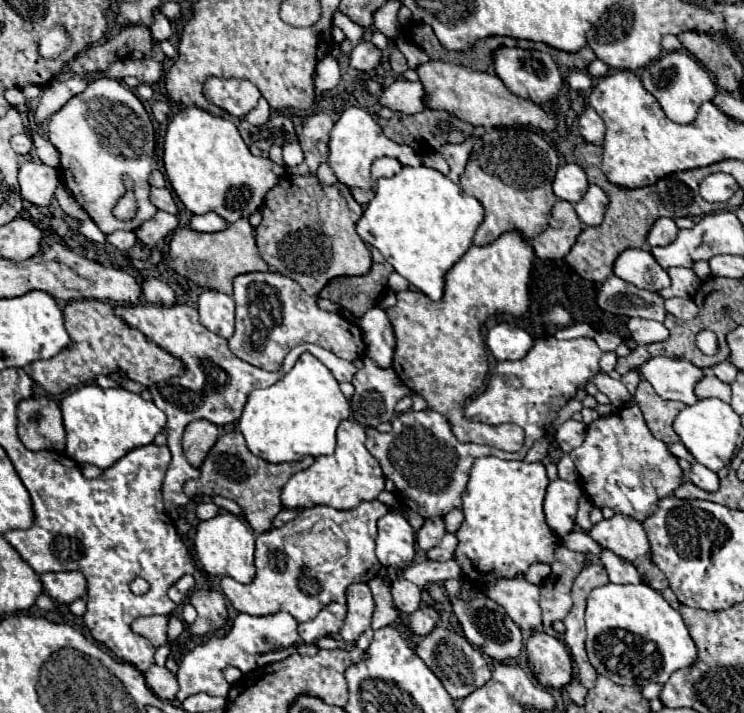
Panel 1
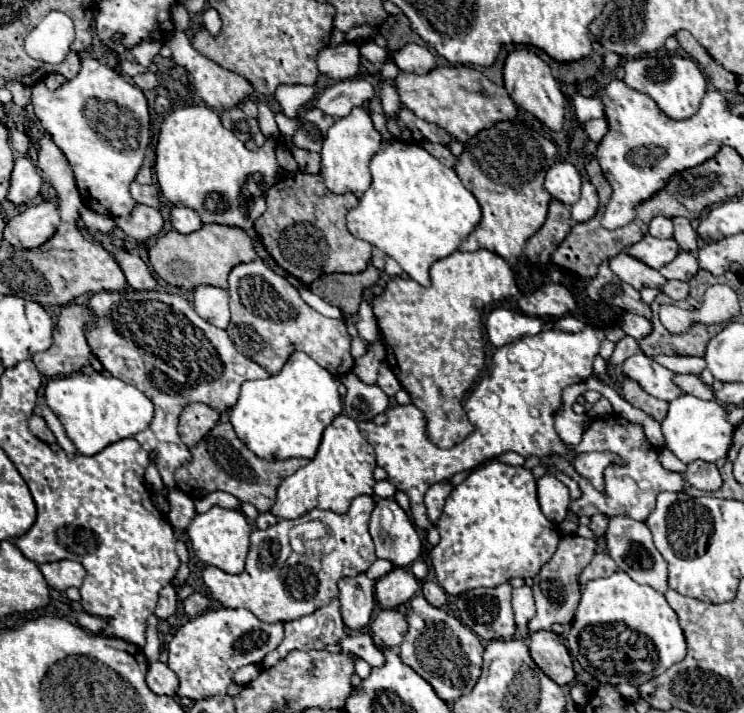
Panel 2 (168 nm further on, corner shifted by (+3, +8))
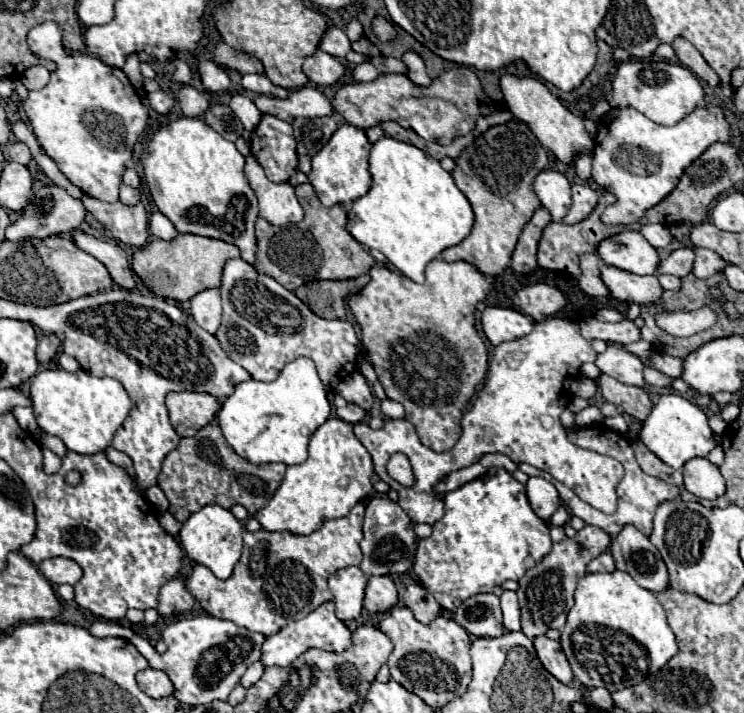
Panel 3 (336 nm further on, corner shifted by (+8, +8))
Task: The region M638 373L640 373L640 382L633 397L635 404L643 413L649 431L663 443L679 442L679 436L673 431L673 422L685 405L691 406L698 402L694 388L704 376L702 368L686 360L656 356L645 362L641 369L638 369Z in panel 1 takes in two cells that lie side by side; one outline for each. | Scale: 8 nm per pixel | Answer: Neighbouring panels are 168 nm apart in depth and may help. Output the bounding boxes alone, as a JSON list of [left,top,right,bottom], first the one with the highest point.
[[638,356,703,406],[633,379,685,443]]

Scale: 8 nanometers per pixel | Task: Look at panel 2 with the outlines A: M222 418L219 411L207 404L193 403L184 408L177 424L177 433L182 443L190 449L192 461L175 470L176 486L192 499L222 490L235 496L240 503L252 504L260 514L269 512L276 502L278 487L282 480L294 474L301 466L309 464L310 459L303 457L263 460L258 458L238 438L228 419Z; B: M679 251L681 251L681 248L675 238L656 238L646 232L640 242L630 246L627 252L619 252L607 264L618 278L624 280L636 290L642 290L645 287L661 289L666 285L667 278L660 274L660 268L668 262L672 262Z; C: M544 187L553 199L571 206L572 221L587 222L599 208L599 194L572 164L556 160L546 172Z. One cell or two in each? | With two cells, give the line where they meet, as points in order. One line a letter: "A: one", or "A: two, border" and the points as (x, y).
A: two, border (222, 419), (206, 433), (190, 449)
B: two, border (627, 250), (630, 255), (641, 259), (659, 271)
C: two, border (582, 177), (579, 197), (570, 205)

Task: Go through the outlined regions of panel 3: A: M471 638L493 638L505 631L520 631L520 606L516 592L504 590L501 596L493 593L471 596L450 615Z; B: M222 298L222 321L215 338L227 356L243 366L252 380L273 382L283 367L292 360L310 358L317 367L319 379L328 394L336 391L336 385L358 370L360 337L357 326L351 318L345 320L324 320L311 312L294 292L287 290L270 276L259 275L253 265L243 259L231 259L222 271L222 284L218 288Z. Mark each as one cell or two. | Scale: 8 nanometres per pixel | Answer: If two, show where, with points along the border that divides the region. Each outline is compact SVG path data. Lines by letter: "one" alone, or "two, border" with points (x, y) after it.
A: two, border (498, 597), (501, 621), (506, 630)
B: one

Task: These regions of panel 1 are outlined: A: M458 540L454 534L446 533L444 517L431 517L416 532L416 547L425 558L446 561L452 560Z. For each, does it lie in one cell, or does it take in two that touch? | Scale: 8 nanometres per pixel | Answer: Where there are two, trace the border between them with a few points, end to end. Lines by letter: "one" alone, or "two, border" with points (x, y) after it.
A: two, border (446, 533), (435, 545), (423, 552)

